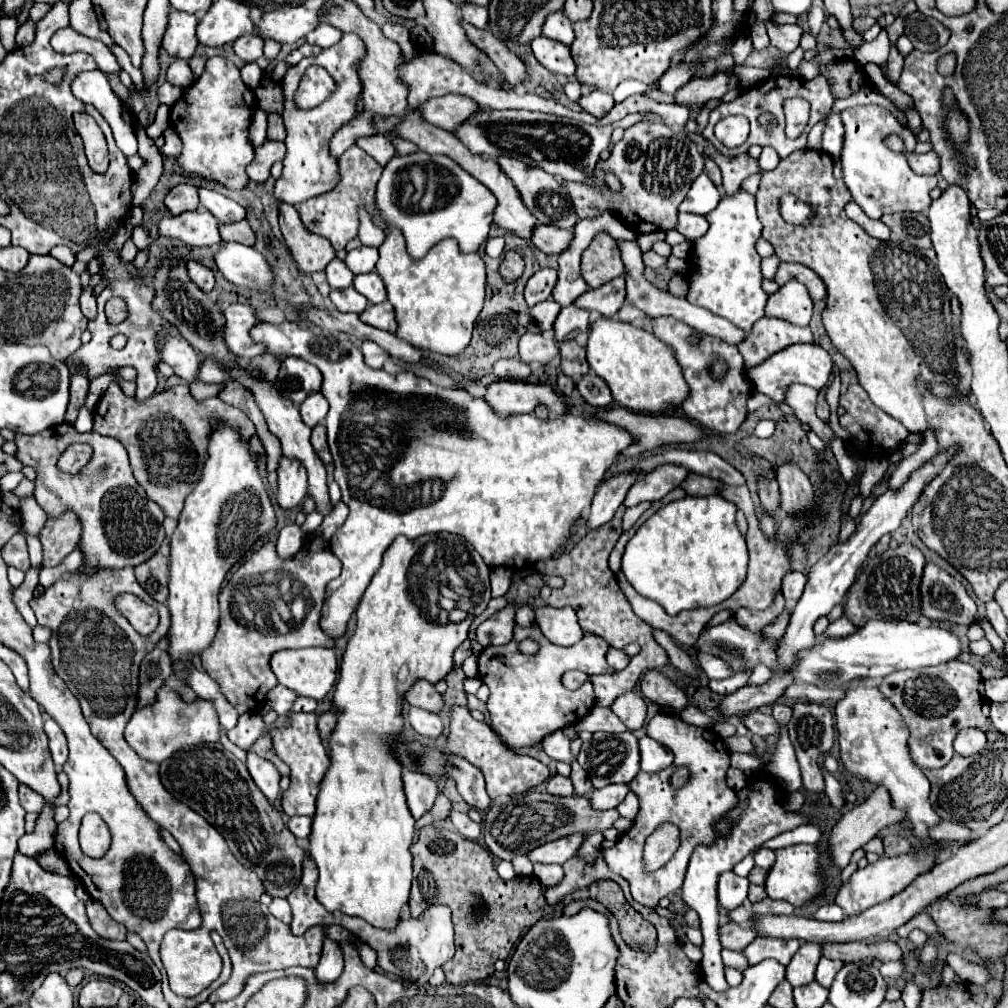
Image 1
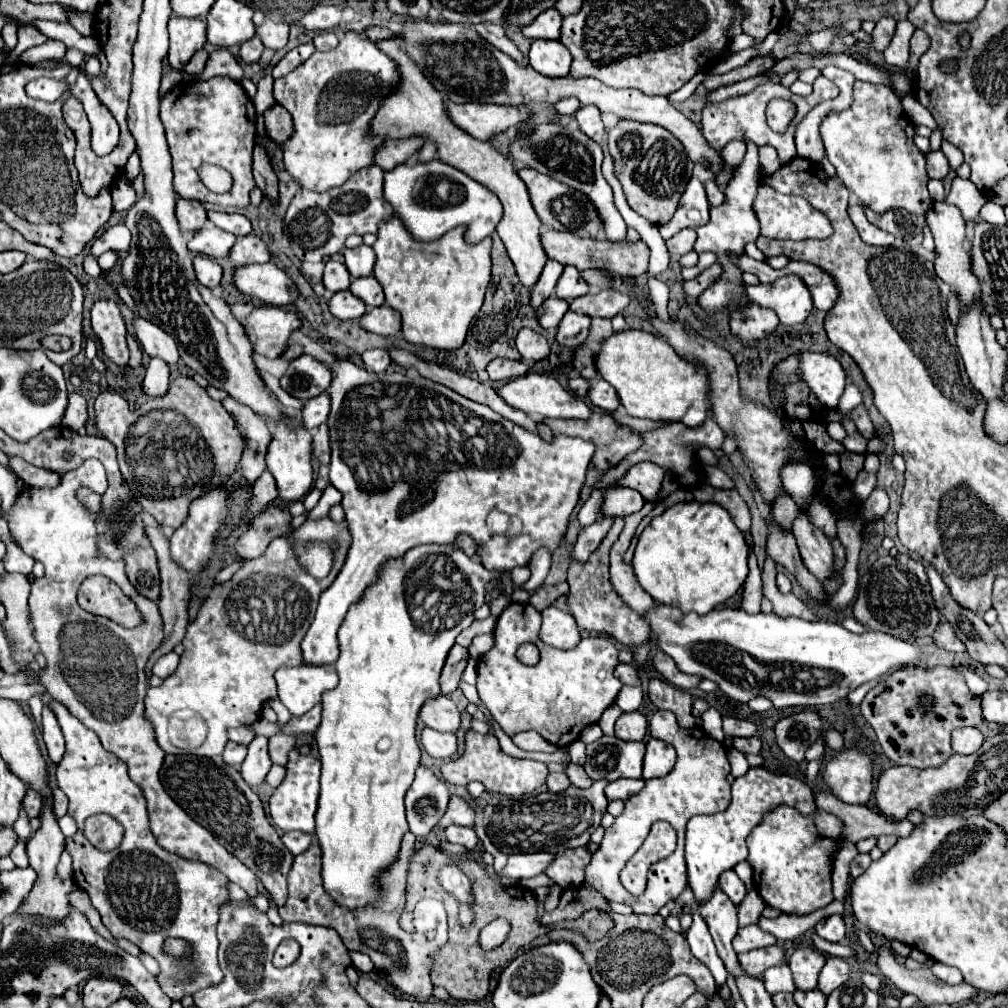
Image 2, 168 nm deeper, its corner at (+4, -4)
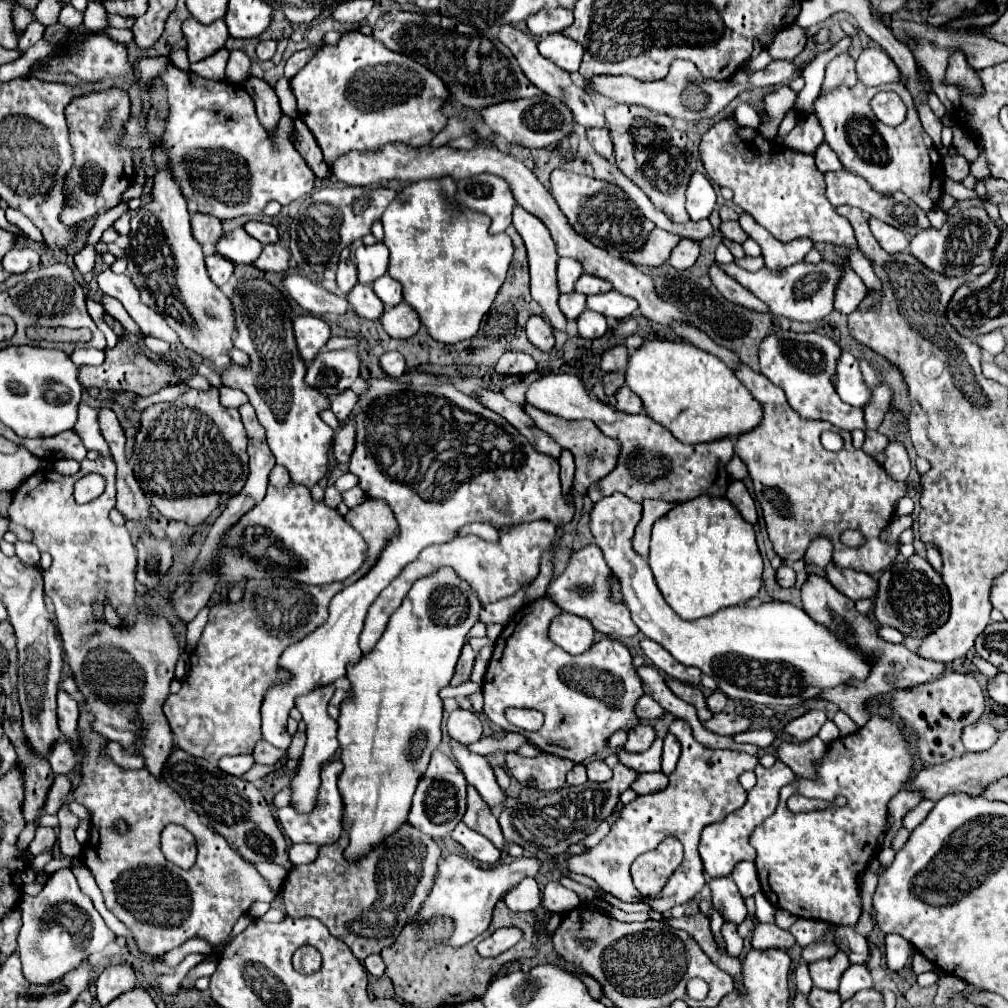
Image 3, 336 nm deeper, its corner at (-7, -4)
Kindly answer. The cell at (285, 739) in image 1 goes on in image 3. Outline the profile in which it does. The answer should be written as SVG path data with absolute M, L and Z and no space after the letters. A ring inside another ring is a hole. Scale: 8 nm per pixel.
M331 760L323 766L321 770L321 788L319 788L319 802L315 806L315 810L309 816L301 816L297 814L293 808L281 808L277 812L277 820L283 828L283 834L291 840L291 842L309 842L309 844L317 844L317 846L325 846L325 844L333 844L335 840L339 840L343 826L343 798L339 794L337 788L337 778L343 770L343 764L339 760Z

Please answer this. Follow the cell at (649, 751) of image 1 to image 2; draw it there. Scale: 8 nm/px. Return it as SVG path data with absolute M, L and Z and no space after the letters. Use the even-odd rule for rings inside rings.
M650 738L646 744L646 756L644 756L644 772L642 778L660 778L666 776L676 764L676 752L670 744Z

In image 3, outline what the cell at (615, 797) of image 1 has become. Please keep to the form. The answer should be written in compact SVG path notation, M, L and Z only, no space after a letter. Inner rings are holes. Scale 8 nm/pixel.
M651 772L651 774L639 774L631 790L635 790L637 794L653 794L657 790L667 788L667 784L669 784L669 778L663 772Z

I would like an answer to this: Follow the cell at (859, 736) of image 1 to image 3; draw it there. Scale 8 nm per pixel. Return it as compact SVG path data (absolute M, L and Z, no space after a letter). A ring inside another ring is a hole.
M923 799L913 810L908 812L903 818L903 826L911 832L915 826L919 826L933 809L935 803L931 800Z

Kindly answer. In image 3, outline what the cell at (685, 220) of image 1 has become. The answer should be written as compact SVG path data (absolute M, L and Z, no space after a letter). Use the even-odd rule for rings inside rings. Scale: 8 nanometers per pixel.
M683 238L677 248L671 252L671 258L667 260L675 270L687 270L695 264L695 260L699 258L699 252L701 252L701 246L699 242L695 240L689 240L689 238Z

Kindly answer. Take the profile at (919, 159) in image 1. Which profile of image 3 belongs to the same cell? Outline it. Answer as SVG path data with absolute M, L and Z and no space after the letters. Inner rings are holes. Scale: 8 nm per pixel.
M945 156L943 168L945 168L945 176L957 182L961 182L969 174L969 162L963 156Z

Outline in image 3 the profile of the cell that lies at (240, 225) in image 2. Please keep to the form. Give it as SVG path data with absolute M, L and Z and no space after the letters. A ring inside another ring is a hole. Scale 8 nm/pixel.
M247 222L243 226L253 238L257 238L261 244L275 244L279 242L279 234L277 234L277 228L273 224L267 224L267 222Z

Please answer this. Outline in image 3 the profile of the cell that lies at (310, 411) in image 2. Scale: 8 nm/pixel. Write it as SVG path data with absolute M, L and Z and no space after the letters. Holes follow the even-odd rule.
M345 390L345 392L337 394L335 398L331 398L331 410L335 412L339 422L345 422L349 418L349 414L353 412L357 400L359 400L359 396L353 390Z

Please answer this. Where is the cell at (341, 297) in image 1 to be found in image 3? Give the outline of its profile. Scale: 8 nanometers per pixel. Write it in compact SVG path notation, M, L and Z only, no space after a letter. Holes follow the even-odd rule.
M357 284L349 294L347 294L347 300L349 304L353 306L353 310L363 316L363 318L369 318L369 320L377 320L385 306L381 304L381 300L375 296L373 288L367 286L367 284Z

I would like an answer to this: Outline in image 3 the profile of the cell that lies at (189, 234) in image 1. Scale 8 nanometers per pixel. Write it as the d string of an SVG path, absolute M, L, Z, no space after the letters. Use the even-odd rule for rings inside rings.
M237 228L229 234L225 234L219 242L217 242L217 252L233 262L243 262L243 264L251 264L253 260L257 260L257 256L261 254L263 244L259 240L255 240L253 236L249 236L243 228Z

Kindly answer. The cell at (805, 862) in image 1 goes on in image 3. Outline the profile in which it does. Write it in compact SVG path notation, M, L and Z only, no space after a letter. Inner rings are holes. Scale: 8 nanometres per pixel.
M873 716L869 724L859 728L855 734L833 740L827 746L827 752L823 754L815 770L817 776L813 780L805 780L803 776L797 776L793 784L781 788L781 800L777 810L767 820L763 820L749 838L751 846L757 850L755 866L767 900L777 910L787 910L797 918L821 920L833 926L855 926L861 916L859 878L869 868L875 854L881 852L879 838L887 826L887 804L899 790L907 788L911 780L911 770L913 770L913 756L909 754L905 734L893 720L885 716ZM793 794L805 798L823 798L823 800L845 796L849 804L845 808L795 814L787 808L787 798Z

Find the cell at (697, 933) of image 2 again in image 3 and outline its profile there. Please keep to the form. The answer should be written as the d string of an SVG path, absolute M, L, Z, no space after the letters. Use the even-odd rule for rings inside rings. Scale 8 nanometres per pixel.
M713 910L713 914L711 914L711 930L713 930L713 936L715 936L715 940L719 942L721 948L725 948L725 942L723 942L723 936L721 936L723 922L725 922L725 918L721 918L721 912Z

